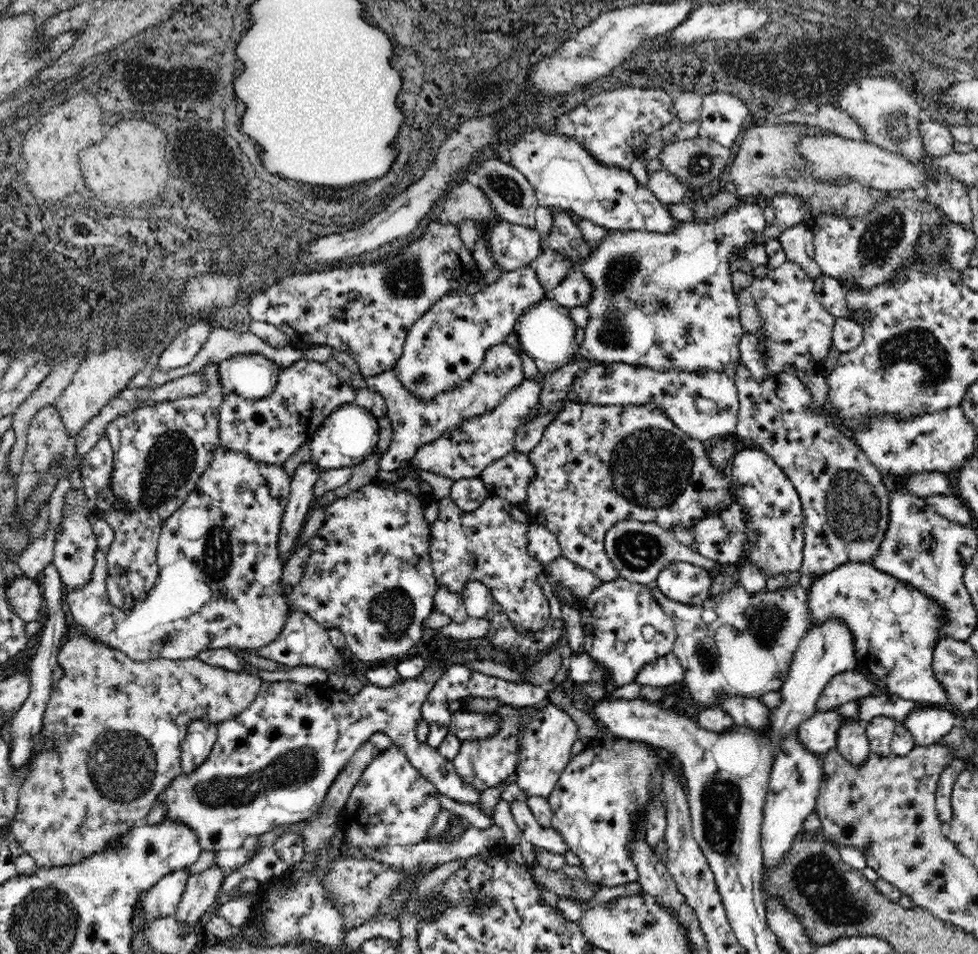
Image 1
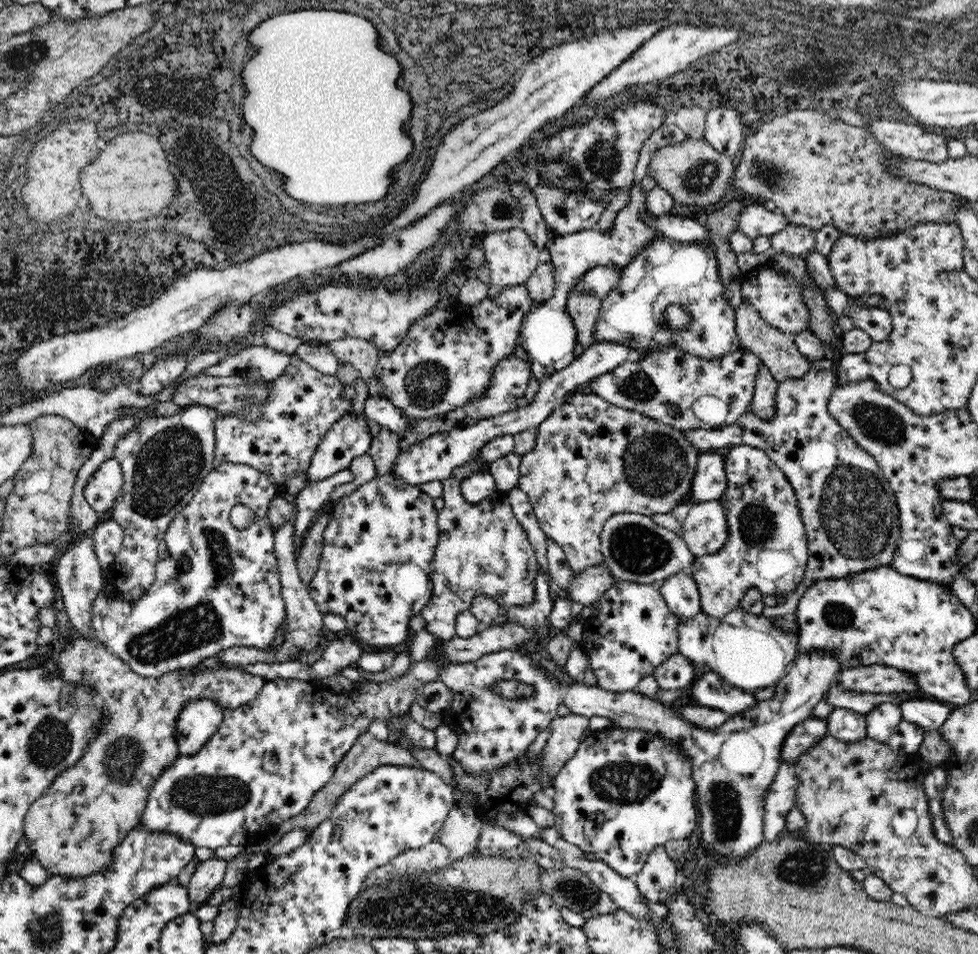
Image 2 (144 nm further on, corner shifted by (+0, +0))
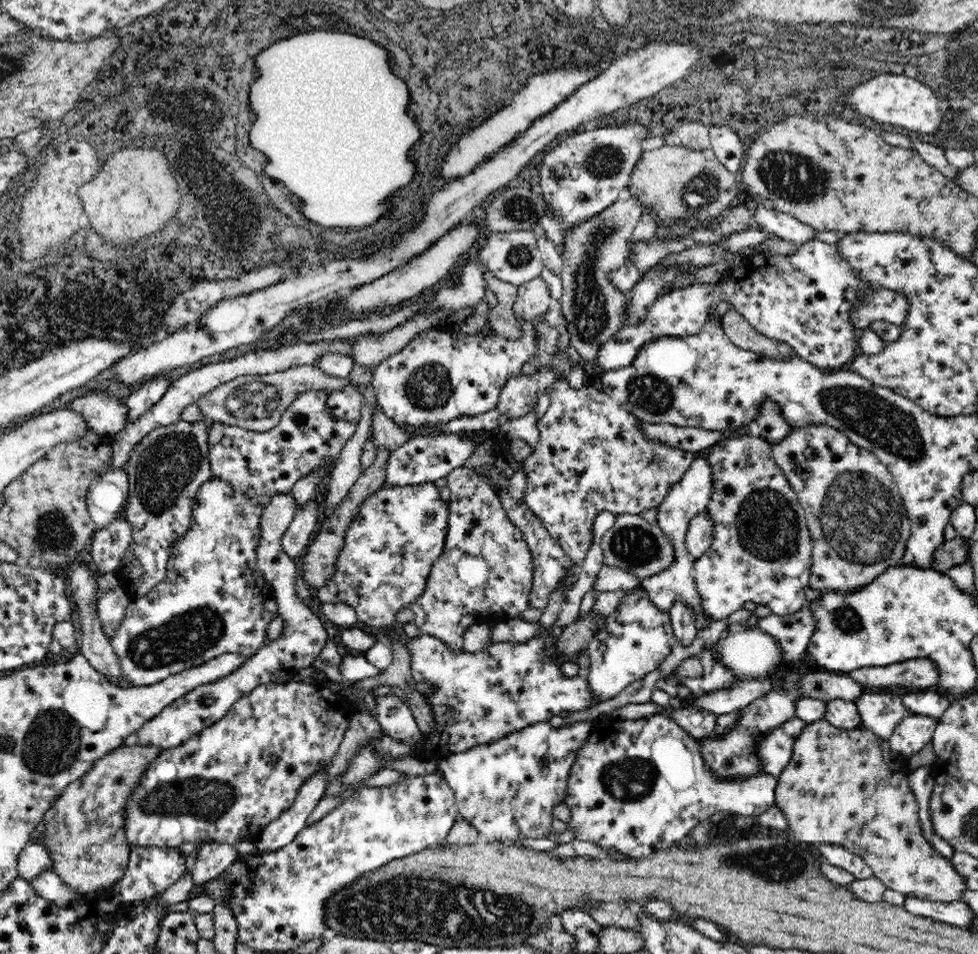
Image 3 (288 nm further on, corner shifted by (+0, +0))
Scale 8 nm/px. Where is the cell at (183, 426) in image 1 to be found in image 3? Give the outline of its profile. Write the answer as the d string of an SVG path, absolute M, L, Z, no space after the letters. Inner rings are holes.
M208 420L200 424L178 422L166 428L156 428L130 452L126 464L130 476L126 518L132 526L132 544L120 566L114 570L114 576L130 600L146 598L146 594L166 578L172 546L192 526L196 496L202 484L212 480L208 424Z

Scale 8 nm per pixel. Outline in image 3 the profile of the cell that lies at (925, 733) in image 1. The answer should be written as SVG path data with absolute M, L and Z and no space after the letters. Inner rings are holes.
M910 690L908 694L904 694L904 706L914 716L930 716L934 720L940 720L952 704L948 696L938 690Z

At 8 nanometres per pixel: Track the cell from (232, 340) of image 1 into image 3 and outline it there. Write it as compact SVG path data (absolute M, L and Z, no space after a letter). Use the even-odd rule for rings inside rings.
M100 388L98 392L90 392L88 396L80 396L70 410L80 412L80 416L86 418L90 430L94 434L118 434L126 428L126 406L120 406L120 402L110 394L110 390Z

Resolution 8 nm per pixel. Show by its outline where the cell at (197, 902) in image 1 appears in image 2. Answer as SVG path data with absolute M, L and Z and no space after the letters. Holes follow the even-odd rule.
M212 856L204 862L198 862L196 866L198 868L188 884L188 898L192 902L192 908L206 904L210 900L210 896L218 890L218 886L222 884L222 880L226 876L228 862Z

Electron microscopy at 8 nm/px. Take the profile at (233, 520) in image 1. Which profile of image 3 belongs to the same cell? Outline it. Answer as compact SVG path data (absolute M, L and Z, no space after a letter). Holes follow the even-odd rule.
M214 478L202 484L192 508L192 526L172 546L166 578L156 584L146 598L128 604L124 622L110 640L112 650L120 660L122 678L126 678L130 686L144 688L160 684L170 676L198 668L224 654L250 658L266 646L268 628L278 616L278 600L270 582L260 572L256 558L262 514L262 506L252 504L246 494L236 492L228 482Z

